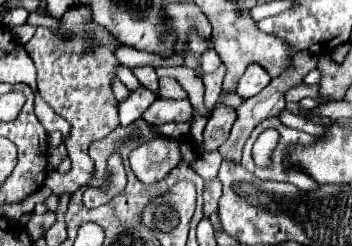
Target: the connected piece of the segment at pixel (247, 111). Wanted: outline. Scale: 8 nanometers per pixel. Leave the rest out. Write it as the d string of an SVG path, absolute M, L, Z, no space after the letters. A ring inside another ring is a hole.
M301 51L301 53L297 53L297 55L293 57L291 67L287 67L287 71L285 71L283 75L271 79L271 83L269 83L259 95L255 95L255 97L251 97L251 99L245 101L245 103L239 107L239 115L237 115L237 119L235 119L235 123L233 123L233 129L231 129L231 135L229 135L227 143L223 143L223 145L219 147L223 159L231 159L231 161L237 161L237 163L239 163L239 161L241 161L241 149L243 149L245 141L249 139L251 131L257 127L257 123L261 123L263 119L267 119L267 117L271 117L271 115L277 115L277 113L285 107L285 101L283 101L285 91L291 89L291 87L295 87L295 85L299 85L301 79L303 79L303 75L307 75L307 73L309 73L311 69L315 69L315 67L317 67L317 57L311 55L309 51Z

